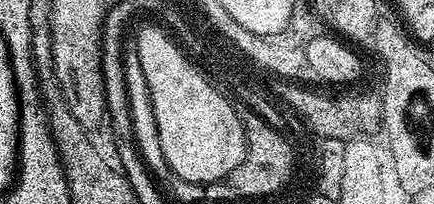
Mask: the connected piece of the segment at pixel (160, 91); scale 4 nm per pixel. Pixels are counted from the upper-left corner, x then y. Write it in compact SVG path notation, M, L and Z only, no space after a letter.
M147 24L135 34L138 42L139 61L150 90L155 124L158 125L159 143L169 169L179 178L191 183L213 183L228 179L229 174L239 168L245 158L245 129L239 120L234 103L224 98L222 91L213 84L187 57L180 46L165 41L159 33L159 26Z

